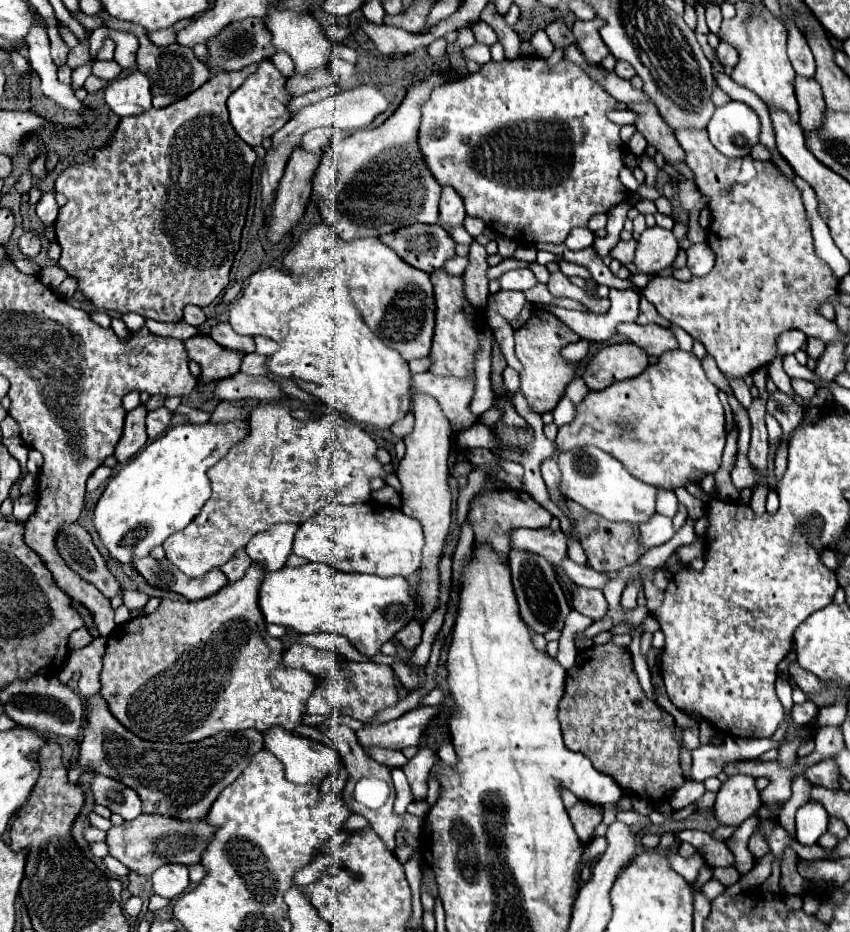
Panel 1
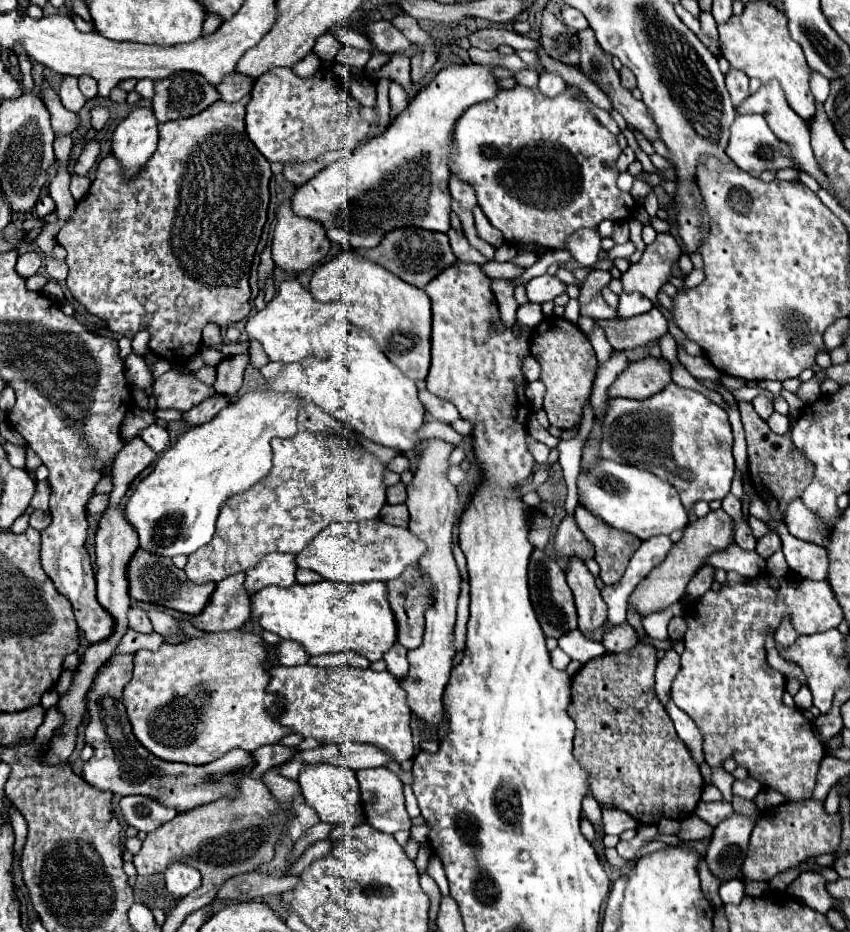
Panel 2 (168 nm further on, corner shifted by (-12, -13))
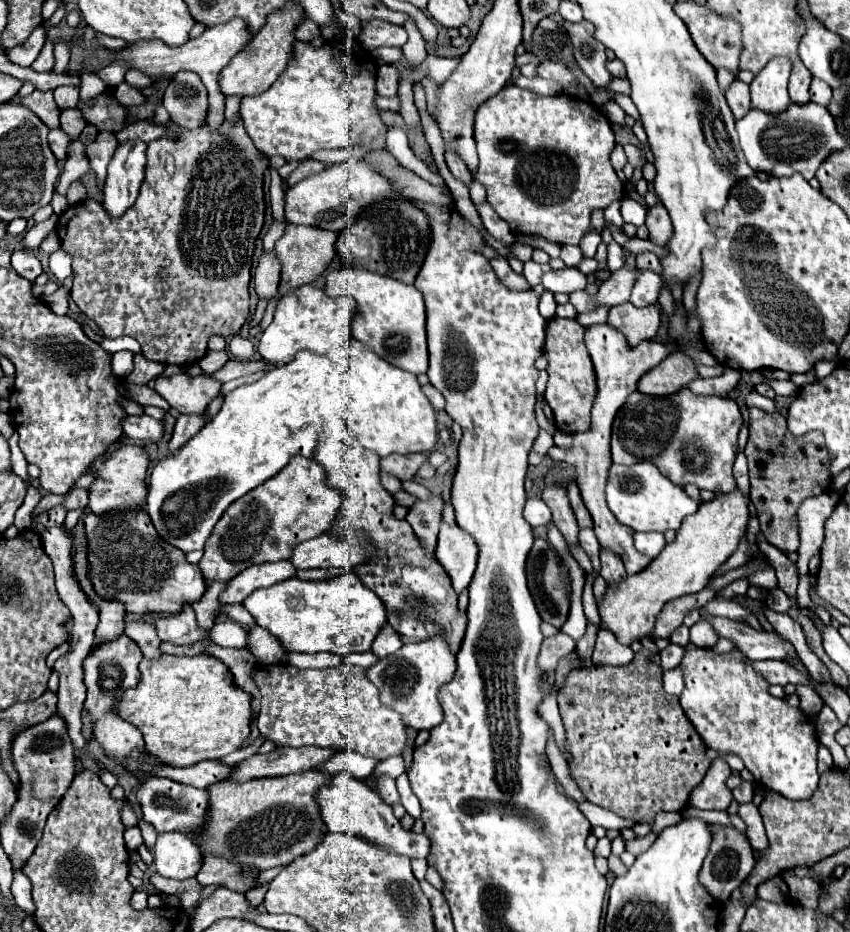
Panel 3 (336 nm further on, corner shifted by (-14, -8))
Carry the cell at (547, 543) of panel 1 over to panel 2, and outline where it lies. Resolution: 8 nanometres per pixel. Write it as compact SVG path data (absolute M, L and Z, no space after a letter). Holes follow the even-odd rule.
M566 515L562 519L562 523L558 525L558 533L556 533L554 541L556 541L556 553L562 559L570 559L570 557L592 559L594 557L594 547L584 537L584 533L576 527L574 515Z

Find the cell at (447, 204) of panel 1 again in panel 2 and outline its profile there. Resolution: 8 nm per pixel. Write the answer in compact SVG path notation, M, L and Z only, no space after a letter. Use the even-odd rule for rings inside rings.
M450 175L450 193L452 197L466 209L474 209L476 207L476 195L472 191L472 187L468 187L468 183L464 183L458 175Z

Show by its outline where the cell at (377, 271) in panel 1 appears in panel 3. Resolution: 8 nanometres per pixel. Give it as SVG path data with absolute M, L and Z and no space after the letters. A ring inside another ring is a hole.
M342 266L326 274L324 292L328 296L352 296L356 300L358 312L352 320L352 334L360 342L366 342L380 358L412 374L424 374L428 370L426 306L422 292L414 284L404 284L364 268Z

